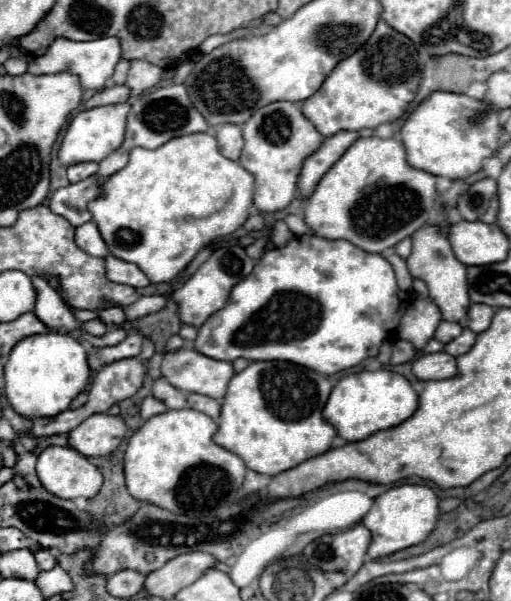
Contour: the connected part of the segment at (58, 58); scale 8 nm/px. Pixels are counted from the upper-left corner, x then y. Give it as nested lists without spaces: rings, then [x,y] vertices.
[[[115,36],[109,38],[99,38],[91,42],[73,42],[67,38],[57,38],[51,46],[49,52],[41,58],[33,58],[29,62],[29,72],[31,74],[55,74],[55,72],[71,72],[81,78],[83,88],[105,88],[111,84],[111,76],[115,70],[115,64],[121,60],[121,42]]]

